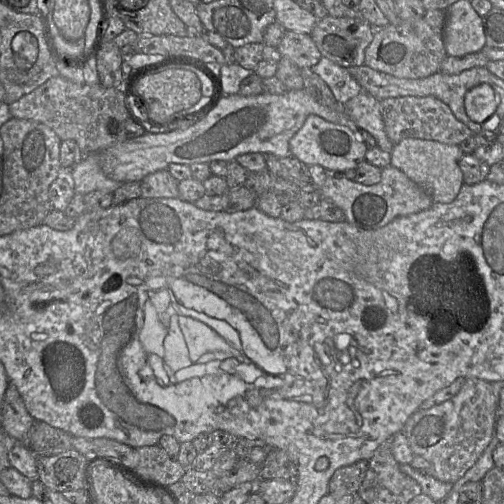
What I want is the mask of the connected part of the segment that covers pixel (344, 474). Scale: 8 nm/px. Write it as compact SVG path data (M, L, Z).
M360 460L336 470L329 482L328 494L334 497L358 495L357 492L366 476L368 466L369 460Z

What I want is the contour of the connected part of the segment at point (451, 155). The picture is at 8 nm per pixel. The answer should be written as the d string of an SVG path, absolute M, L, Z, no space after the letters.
M405 138L394 145L391 165L401 170L413 182L423 188L433 202L451 203L464 183L459 161L464 153L460 145L447 145L437 141Z

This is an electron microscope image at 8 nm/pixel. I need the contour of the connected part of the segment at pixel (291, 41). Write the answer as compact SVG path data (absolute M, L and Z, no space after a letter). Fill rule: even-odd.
M287 30L278 44L276 52L278 57L288 58L300 68L311 68L322 58L309 34Z

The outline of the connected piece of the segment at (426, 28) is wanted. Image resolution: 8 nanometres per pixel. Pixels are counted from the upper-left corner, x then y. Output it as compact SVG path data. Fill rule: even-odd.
M431 9L426 10L421 18L402 20L399 25L389 24L375 30L374 38L365 51L364 65L398 78L420 79L439 72L442 62L447 57L443 38L445 20L446 11Z

